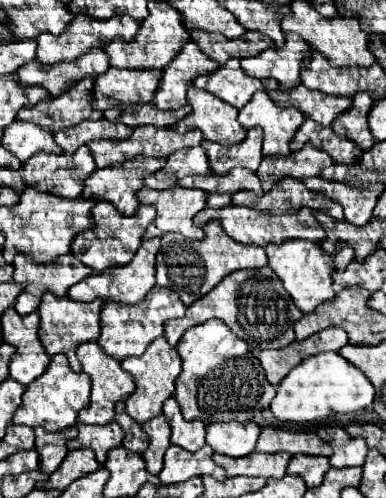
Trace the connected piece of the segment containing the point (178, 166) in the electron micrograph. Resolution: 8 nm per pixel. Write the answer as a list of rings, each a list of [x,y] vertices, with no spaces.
[[[186,147],[176,153],[172,153],[166,159],[166,167],[162,171],[156,171],[156,175],[148,175],[144,179],[146,187],[152,189],[168,189],[178,183],[178,179],[186,175],[206,175],[210,171],[206,151],[202,147]]]

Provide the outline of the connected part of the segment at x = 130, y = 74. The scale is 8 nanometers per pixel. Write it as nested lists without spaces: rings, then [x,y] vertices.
[[[110,67],[106,73],[94,79],[92,103],[104,111],[112,105],[150,103],[160,81],[160,71],[122,71]]]

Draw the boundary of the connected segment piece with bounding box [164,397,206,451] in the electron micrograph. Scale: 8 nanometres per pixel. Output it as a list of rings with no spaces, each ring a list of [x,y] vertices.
[[[174,397],[166,399],[164,403],[164,417],[170,423],[172,435],[170,435],[170,443],[178,445],[186,451],[198,451],[206,441],[206,427],[202,421],[186,421],[180,413],[180,407],[176,403]]]

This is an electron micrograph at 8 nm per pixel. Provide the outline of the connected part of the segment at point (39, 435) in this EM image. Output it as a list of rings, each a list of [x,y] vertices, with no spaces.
[[[36,427],[34,433],[36,433],[36,451],[40,455],[38,469],[46,475],[52,475],[68,453],[66,441],[74,439],[78,435],[78,431],[76,431],[76,427],[68,427],[68,429],[62,429],[62,431],[50,433],[42,427]]]

